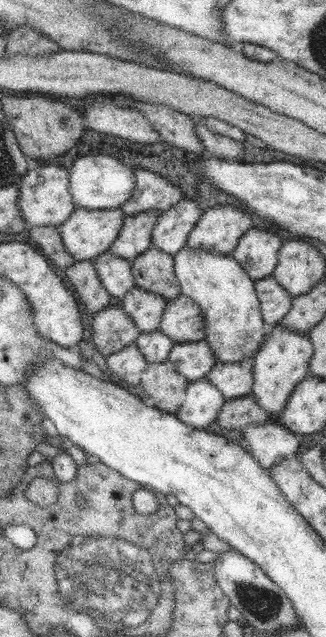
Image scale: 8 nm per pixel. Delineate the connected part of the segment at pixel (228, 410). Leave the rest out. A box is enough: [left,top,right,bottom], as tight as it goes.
[218,394,270,430]

